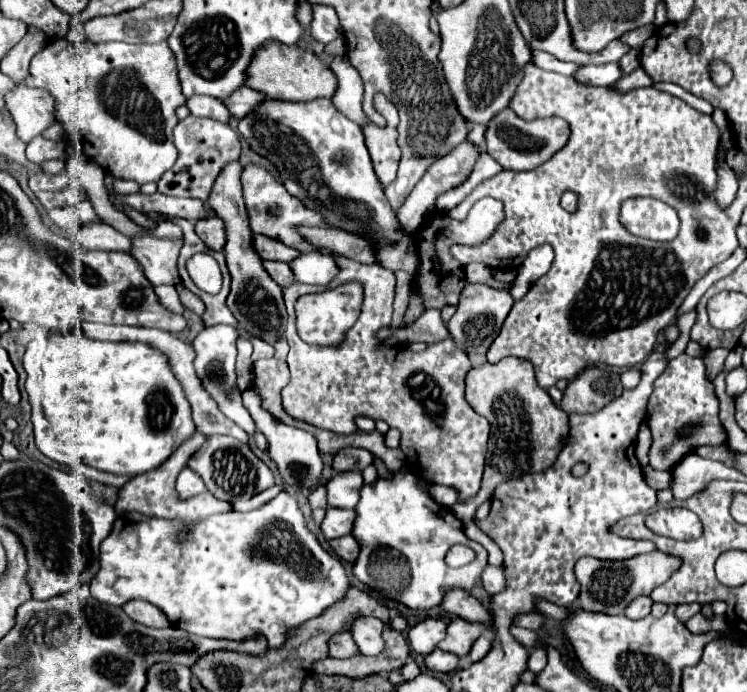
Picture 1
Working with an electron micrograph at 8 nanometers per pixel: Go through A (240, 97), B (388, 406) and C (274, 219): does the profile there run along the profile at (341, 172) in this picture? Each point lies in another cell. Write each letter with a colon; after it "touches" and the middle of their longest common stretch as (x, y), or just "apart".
A: touches (253, 110)
B: touches (384, 267)
C: touches (303, 203)

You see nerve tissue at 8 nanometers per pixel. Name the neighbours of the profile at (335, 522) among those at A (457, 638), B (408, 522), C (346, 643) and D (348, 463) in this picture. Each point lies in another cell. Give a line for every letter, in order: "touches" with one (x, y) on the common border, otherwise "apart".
A: apart
B: touches (354, 521)
C: apart
D: apart

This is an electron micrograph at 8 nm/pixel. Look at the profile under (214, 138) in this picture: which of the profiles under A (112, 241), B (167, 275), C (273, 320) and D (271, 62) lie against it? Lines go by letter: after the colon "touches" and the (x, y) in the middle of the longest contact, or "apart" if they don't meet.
A: apart
B: apart
C: touches (217, 176)
D: apart

